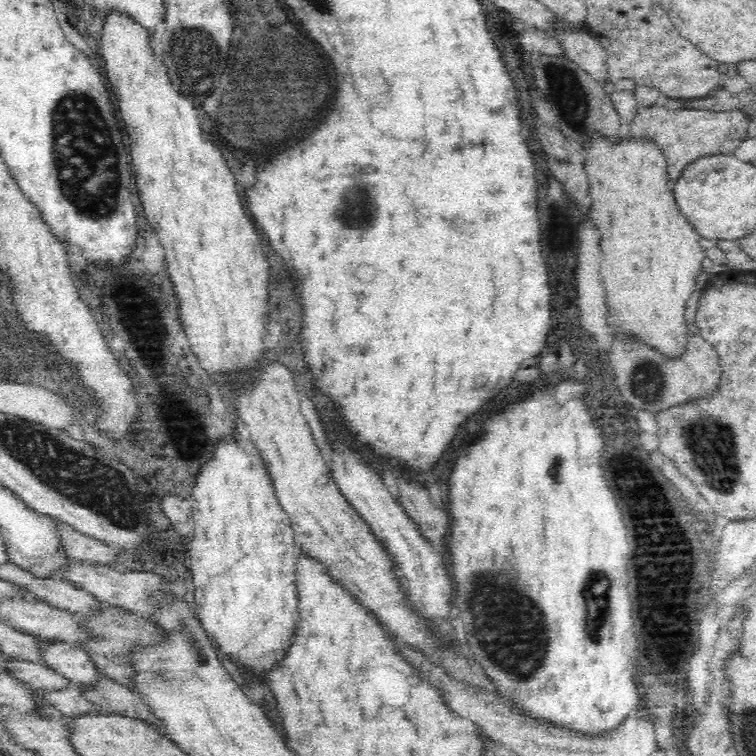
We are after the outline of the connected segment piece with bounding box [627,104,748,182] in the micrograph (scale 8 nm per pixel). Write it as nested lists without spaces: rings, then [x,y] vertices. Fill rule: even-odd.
[[[657,104],[639,107],[631,122],[627,140],[652,143],[665,158],[668,180],[676,182],[686,164],[705,153],[734,153],[740,140],[747,137],[748,119],[738,109],[728,112],[712,112],[698,109],[668,110]]]

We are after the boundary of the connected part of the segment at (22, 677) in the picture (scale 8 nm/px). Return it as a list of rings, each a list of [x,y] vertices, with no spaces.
[[[4,655],[4,667],[19,682],[32,688],[62,690],[68,686],[68,679],[42,662],[9,658]]]

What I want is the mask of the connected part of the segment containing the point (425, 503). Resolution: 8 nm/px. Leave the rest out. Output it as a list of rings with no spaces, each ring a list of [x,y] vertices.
[[[408,479],[396,480],[401,495],[398,503],[404,509],[408,520],[416,525],[422,540],[430,546],[442,546],[448,536],[448,512],[440,509],[431,500],[428,490]]]

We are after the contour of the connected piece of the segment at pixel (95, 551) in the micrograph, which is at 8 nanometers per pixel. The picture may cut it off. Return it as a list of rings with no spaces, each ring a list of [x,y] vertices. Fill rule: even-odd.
[[[52,516],[52,524],[56,527],[57,538],[64,549],[66,557],[88,560],[92,563],[115,565],[118,550],[95,536],[76,530],[71,524]]]

